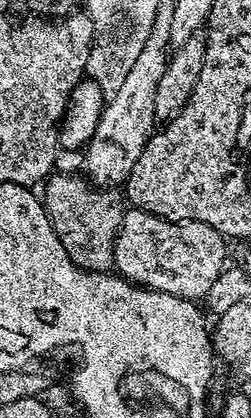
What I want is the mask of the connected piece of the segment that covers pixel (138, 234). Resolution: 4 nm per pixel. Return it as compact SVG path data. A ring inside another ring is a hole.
M129 207L116 230L112 262L115 271L126 280L196 302L207 295L226 268L224 244L225 237L206 222L163 220L143 208Z

